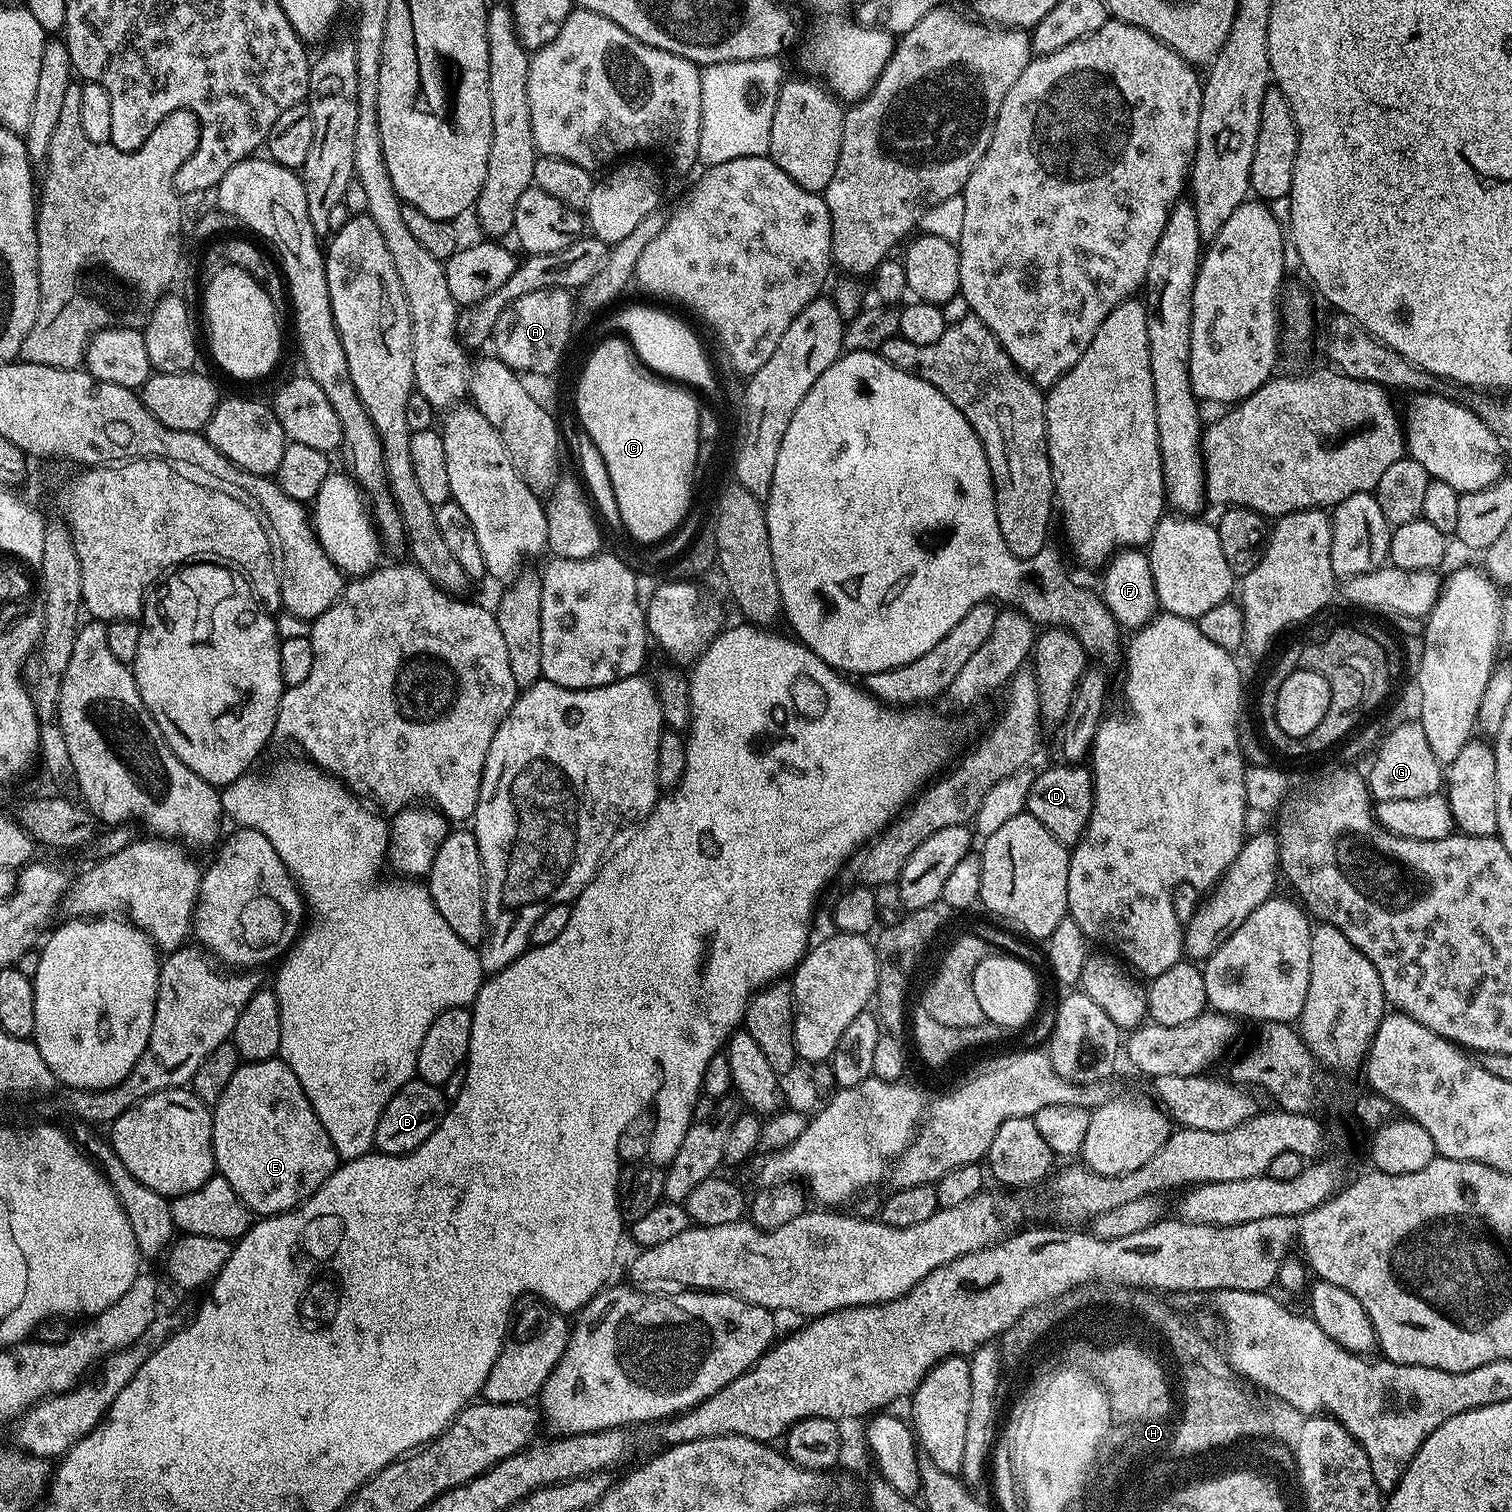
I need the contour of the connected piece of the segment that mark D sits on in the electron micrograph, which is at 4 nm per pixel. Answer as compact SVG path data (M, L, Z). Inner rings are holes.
M1059 763L1045 772L1037 771L1033 775L1026 811L1038 818L1038 822L1042 822L1042 826L1046 826L1046 830L1058 838L1058 842L1065 846L1075 846L1084 835L1084 827L1088 825L1092 813L1092 774L1087 767Z

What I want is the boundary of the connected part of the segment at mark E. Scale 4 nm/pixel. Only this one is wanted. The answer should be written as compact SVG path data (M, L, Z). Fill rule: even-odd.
M282 1059L241 1063L240 1068L234 1070L234 1078L226 1082L226 1090L222 1090L222 1098L218 1098L211 1113L216 1172L234 1186L234 1194L238 1194L249 1212L257 1217L277 1216L279 1212L298 1207L324 1185L326 1178L330 1178L338 1166L334 1142L330 1142L326 1126L318 1122L318 1114L314 1114L314 1106L310 1106L310 1098L306 1098L302 1082L298 1082L294 1070L290 1070Z

